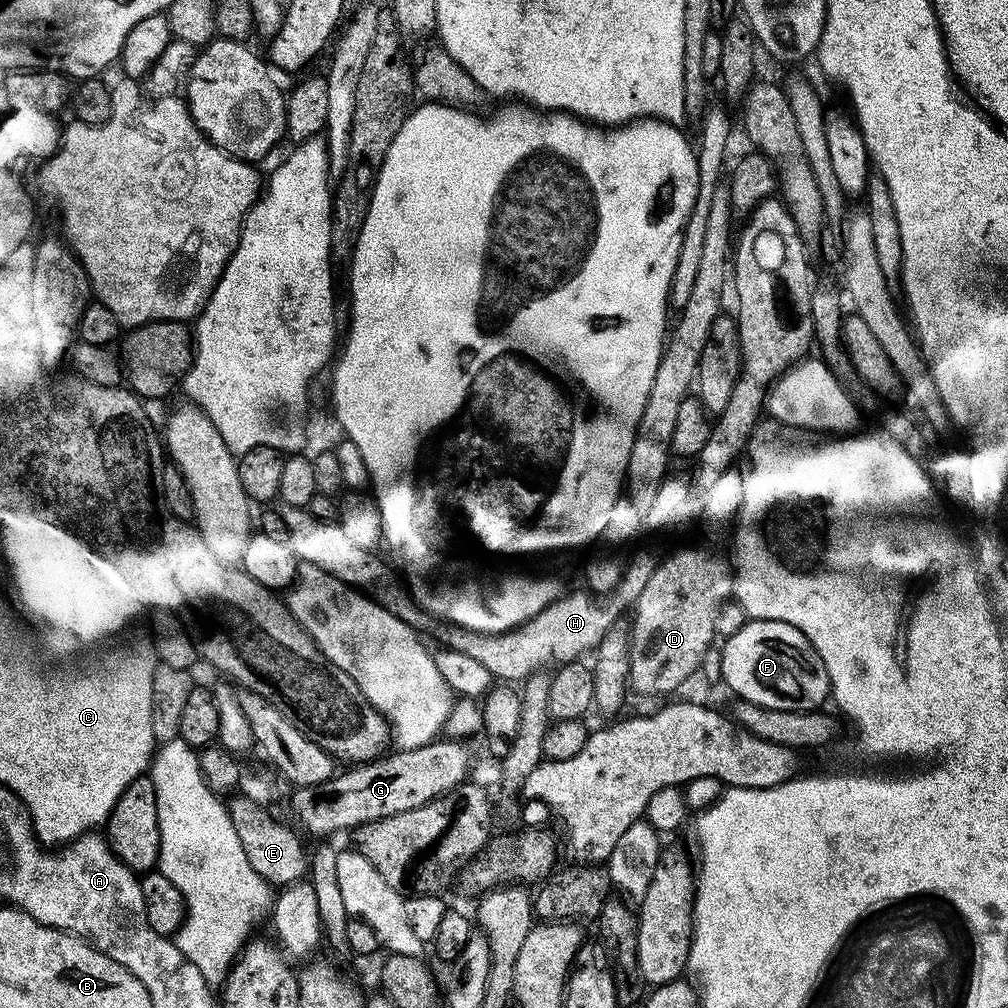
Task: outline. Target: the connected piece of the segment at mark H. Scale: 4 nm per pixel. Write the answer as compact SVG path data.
M640 550L636 554L635 551L632 564L625 568L618 586L604 597L594 595L584 588L574 590L569 595L566 592L544 607L534 618L508 632L478 633L451 627L446 630L445 645L477 659L489 670L493 679L502 682L523 682L553 661L558 666L573 663L581 659L584 652L593 651L610 629L619 623L623 617L621 615L635 607L657 563L657 557L654 558L652 553Z

